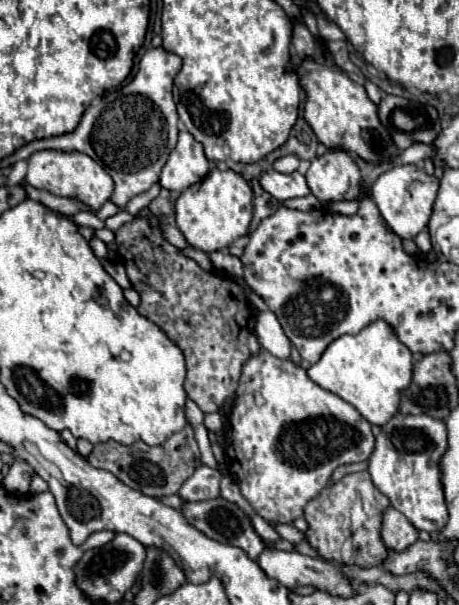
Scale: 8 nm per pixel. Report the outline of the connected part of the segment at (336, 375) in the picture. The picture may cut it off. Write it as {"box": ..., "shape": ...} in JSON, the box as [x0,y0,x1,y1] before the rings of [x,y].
{"box":[306,321,412,425],"shape":[[[376,321],[356,335],[334,339],[324,349],[322,357],[314,365],[308,365],[306,373],[322,389],[354,405],[372,425],[384,425],[392,415],[396,415],[400,395],[412,379],[412,353],[396,339],[396,335],[392,335],[384,321]]]}

